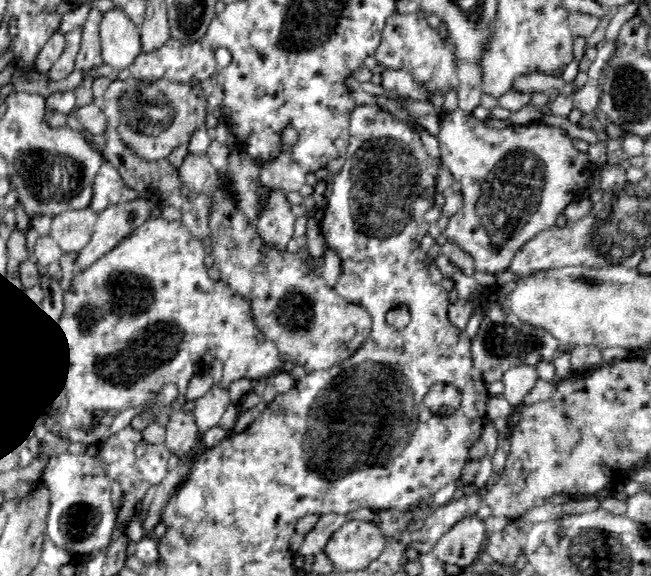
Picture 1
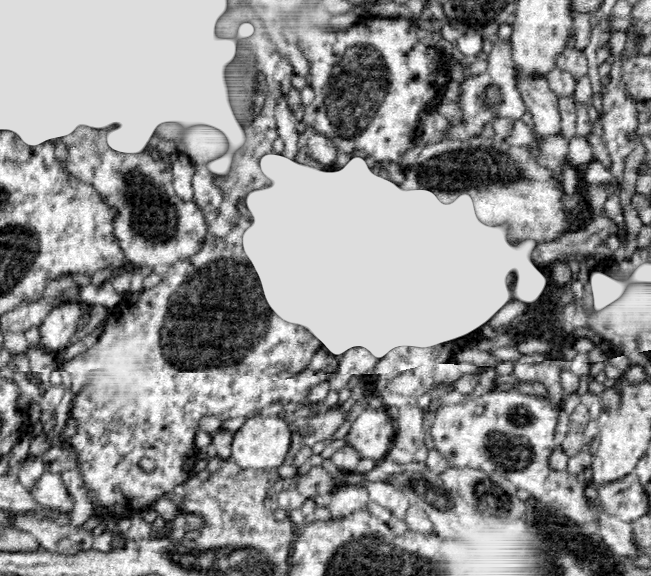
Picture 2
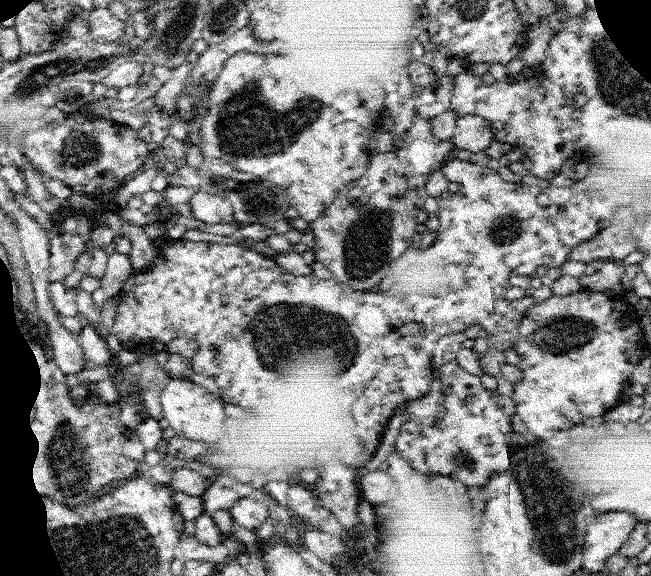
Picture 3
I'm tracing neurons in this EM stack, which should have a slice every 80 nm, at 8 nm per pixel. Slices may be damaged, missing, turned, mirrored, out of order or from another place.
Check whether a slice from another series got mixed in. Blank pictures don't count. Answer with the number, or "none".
none

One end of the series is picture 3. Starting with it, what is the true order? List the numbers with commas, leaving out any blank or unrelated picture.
3, 2, 1

